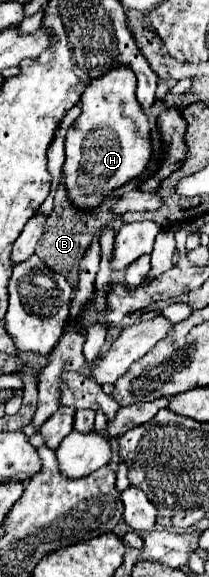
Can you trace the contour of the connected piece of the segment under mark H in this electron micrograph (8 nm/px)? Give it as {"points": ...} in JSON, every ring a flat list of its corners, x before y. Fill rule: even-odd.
{"points":[[121,66,93,80,81,96,83,112,67,130,67,160,63,164,69,200,81,212,95,210,117,188,139,178,153,158,151,126,135,98,135,88,135,74]]}

